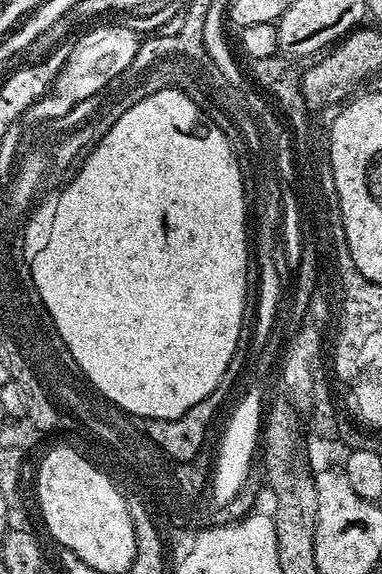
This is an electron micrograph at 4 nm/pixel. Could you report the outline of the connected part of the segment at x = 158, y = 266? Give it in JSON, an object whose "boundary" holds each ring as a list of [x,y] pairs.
{"boundary":[[[168,87],[160,89],[151,96],[144,97],[142,101],[137,101],[136,105],[132,105],[126,113],[110,129],[103,139],[96,144],[93,151],[81,160],[82,168],[78,171],[78,176],[65,184],[61,188],[65,194],[60,206],[58,206],[58,223],[54,223],[54,235],[50,235],[49,246],[46,251],[37,254],[36,260],[36,279],[38,288],[40,289],[40,297],[46,298],[46,302],[50,304],[50,310],[54,313],[54,318],[58,320],[59,327],[66,337],[66,342],[73,347],[73,354],[78,356],[79,363],[85,367],[93,376],[95,383],[106,391],[107,395],[113,396],[118,403],[126,404],[130,408],[133,415],[141,416],[143,420],[148,419],[175,419],[184,414],[188,409],[192,409],[192,405],[196,405],[196,401],[204,401],[204,397],[208,397],[208,393],[212,393],[212,389],[216,389],[216,385],[225,377],[225,370],[228,369],[229,362],[233,359],[233,354],[237,351],[238,338],[240,337],[242,314],[244,313],[245,297],[246,297],[246,266],[248,265],[249,253],[248,246],[248,201],[246,205],[246,191],[242,188],[242,180],[244,174],[241,171],[241,165],[238,163],[238,155],[235,154],[235,148],[232,146],[232,139],[219,128],[209,116],[198,107],[196,101],[186,94],[185,97],[178,95],[170,95]]]}

